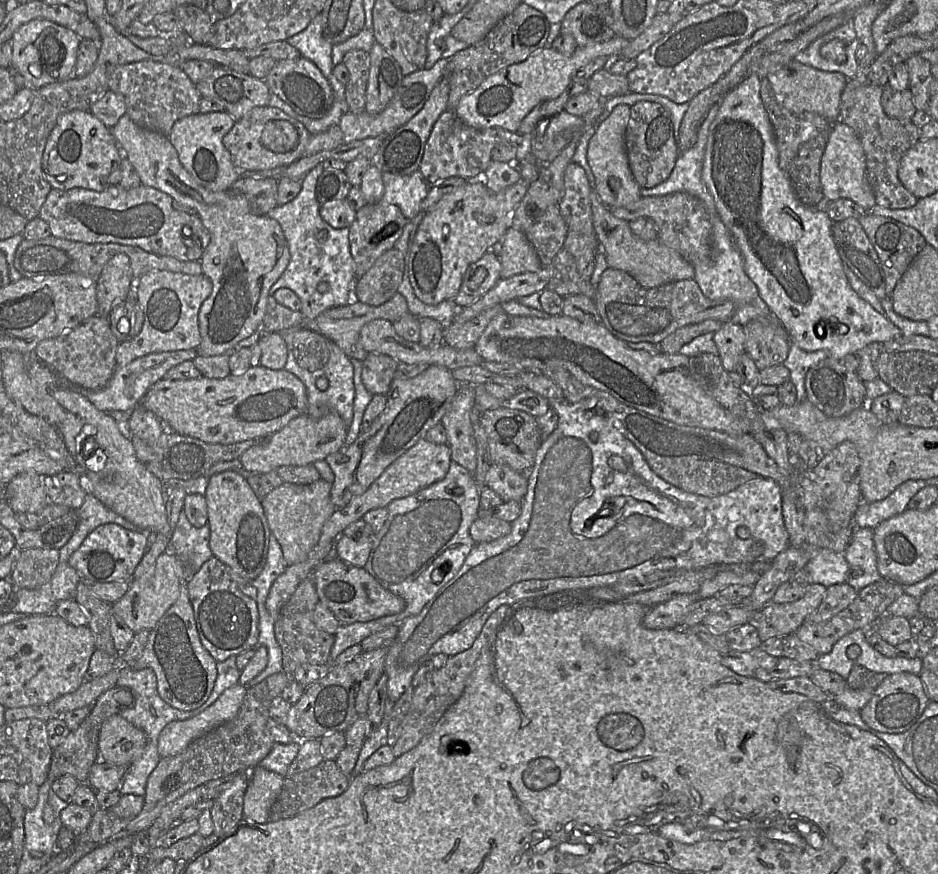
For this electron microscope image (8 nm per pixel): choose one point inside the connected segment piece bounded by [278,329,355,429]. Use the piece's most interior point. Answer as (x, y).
(339, 396)

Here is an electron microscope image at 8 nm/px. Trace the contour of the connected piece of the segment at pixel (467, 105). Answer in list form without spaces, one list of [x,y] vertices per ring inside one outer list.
[[[620,36],[587,46],[577,46],[571,56],[565,56],[552,47],[544,48],[521,63],[513,64],[486,78],[473,92],[465,95],[454,112],[466,125],[475,129],[500,127],[517,132],[523,119],[538,104],[556,99],[571,83],[576,74],[598,57],[618,59],[629,41]]]

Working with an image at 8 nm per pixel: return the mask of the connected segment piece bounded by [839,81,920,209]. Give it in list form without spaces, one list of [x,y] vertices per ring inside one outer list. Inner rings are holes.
[[[849,85],[841,93],[839,122],[851,127],[858,136],[866,156],[866,174],[876,204],[888,209],[907,209],[917,203],[898,178],[898,167],[904,153],[919,140],[919,121],[899,120],[889,117],[881,105],[883,87],[874,85]]]

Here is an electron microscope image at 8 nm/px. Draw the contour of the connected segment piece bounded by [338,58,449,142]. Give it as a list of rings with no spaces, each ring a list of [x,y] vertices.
[[[440,59],[429,70],[422,69],[408,76],[404,76],[398,90],[380,113],[369,114],[362,112],[355,114],[349,111],[345,113],[341,117],[338,125],[343,133],[344,142],[376,136],[389,136],[398,128],[405,125],[423,108],[436,84],[445,76],[448,62],[448,59]]]

